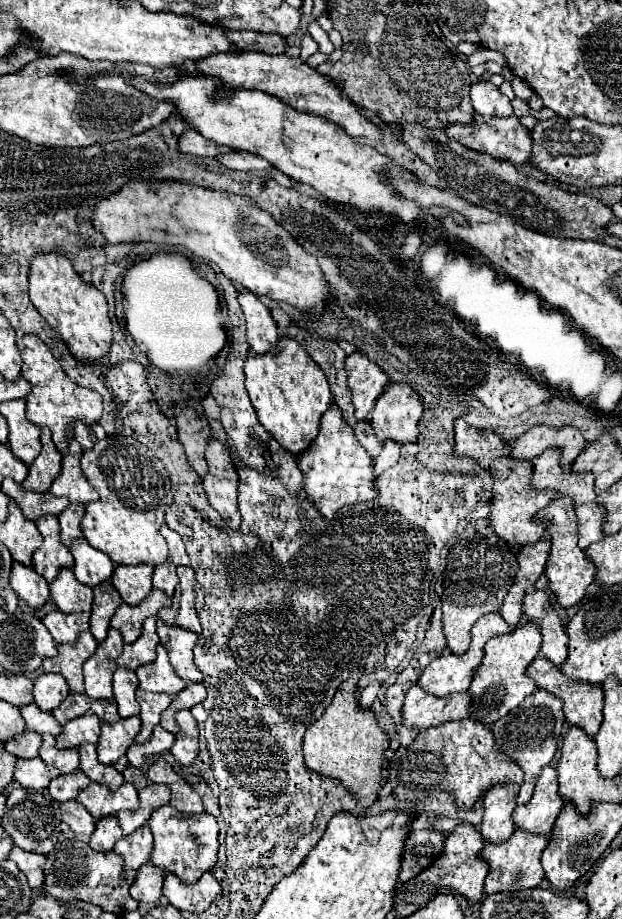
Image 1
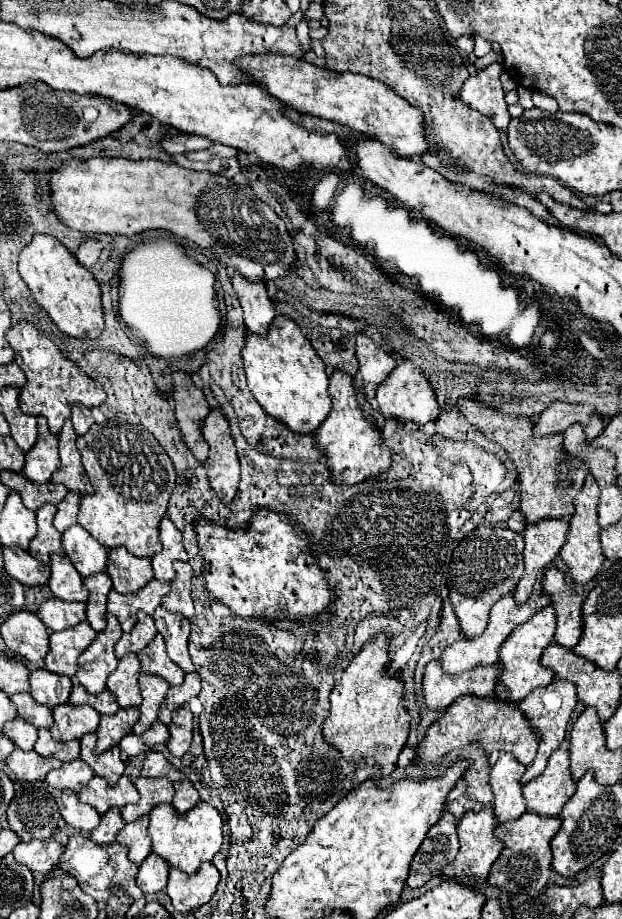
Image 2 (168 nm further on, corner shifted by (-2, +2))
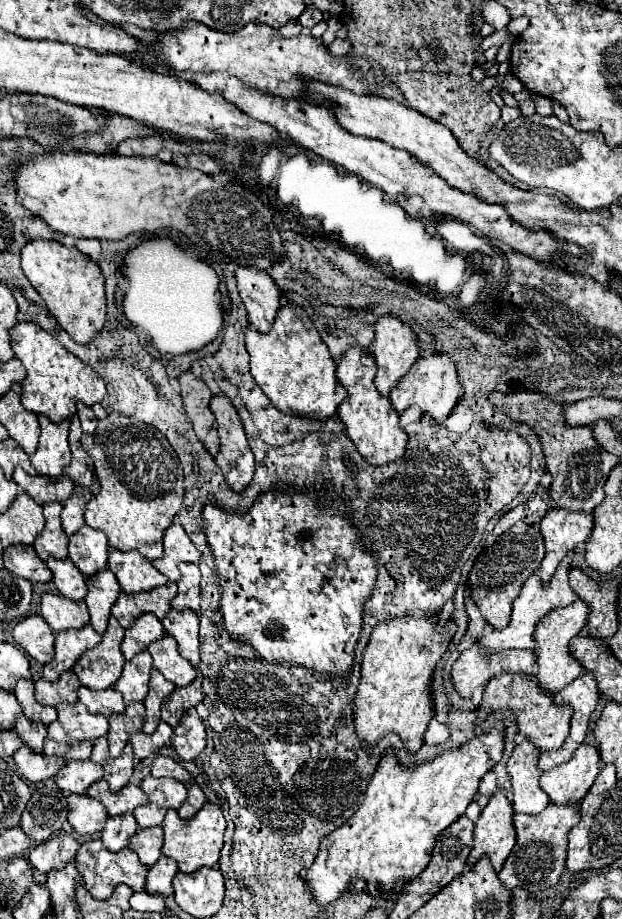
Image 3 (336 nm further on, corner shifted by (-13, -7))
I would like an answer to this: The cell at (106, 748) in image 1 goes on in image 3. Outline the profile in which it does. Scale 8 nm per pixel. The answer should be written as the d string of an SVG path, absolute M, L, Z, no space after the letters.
M130 702L122 714L114 714L114 716L108 718L110 730L108 730L106 738L108 738L108 744L110 744L112 756L118 756L124 750L130 734L142 730L142 724L144 724L144 718L146 718L144 714L146 714L146 710L144 710L142 702Z

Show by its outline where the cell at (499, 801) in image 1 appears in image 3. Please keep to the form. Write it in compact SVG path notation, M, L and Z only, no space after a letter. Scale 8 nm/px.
M524 738L512 752L508 760L508 774L512 780L512 794L514 794L514 812L534 814L542 812L550 804L550 798L540 788L540 768L538 768L540 750Z

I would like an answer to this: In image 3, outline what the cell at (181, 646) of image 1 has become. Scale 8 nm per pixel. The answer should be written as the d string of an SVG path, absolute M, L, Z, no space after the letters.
M170 610L166 614L166 618L162 620L166 632L170 636L174 636L174 640L178 642L178 650L180 656L184 656L190 664L198 664L200 662L200 654L198 654L198 614L192 610Z

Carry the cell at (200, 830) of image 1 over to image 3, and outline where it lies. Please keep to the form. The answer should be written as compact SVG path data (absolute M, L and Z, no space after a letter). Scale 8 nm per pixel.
M206 802L200 812L188 820L182 820L176 810L168 810L166 812L166 818L162 822L162 828L164 828L164 846L162 846L162 854L166 854L168 858L174 858L180 872L194 872L202 866L216 866L218 860L220 860L220 848L224 844L222 836L224 836L224 830L226 830L226 820L224 820L224 814L222 810L212 804L212 802Z

